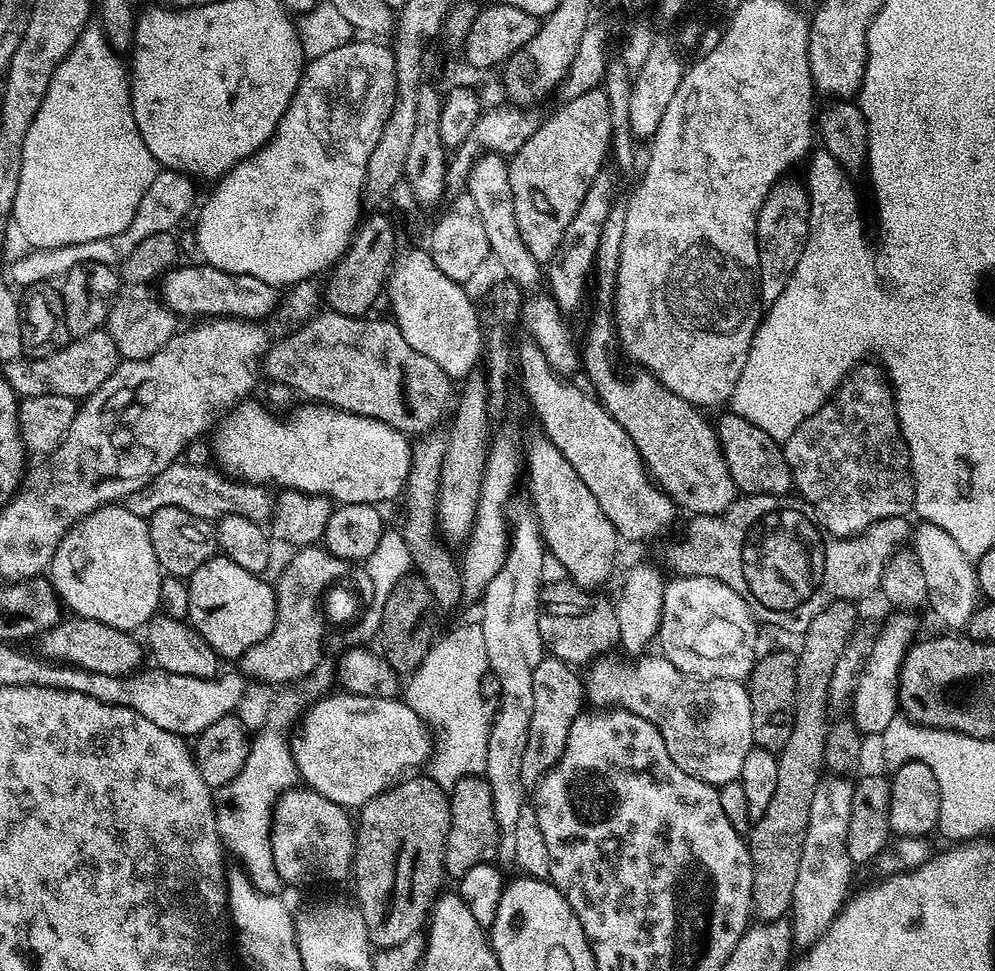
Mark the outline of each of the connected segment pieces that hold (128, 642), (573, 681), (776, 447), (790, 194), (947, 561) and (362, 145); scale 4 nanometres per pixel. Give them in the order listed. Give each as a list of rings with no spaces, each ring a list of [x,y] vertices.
[[[64,618],[60,624],[41,633],[38,643],[41,648],[39,651],[45,657],[55,658],[74,668],[85,668],[91,672],[111,676],[127,676],[135,673],[145,663],[143,662],[145,645],[143,643],[140,645],[134,637],[132,632],[123,632],[114,626],[106,626],[102,622]]]
[[[545,655],[538,662],[534,670],[534,712],[530,720],[529,740],[526,742],[526,752],[522,759],[522,782],[528,790],[535,789],[548,771],[554,767],[562,758],[566,750],[566,740],[570,738],[570,726],[574,726],[574,718],[586,704],[586,684],[573,665],[562,662],[557,656]]]
[[[727,414],[715,421],[716,437],[720,440],[720,449],[726,458],[726,466],[730,470],[730,478],[734,478],[737,489],[744,496],[786,496],[793,491],[792,475],[784,457],[783,447],[766,434],[766,430],[758,430],[754,422],[746,422],[744,416]]]
[[[781,181],[773,188],[763,203],[756,223],[756,245],[758,246],[760,301],[768,307],[778,300],[789,281],[790,274],[798,266],[802,251],[809,236],[809,200],[807,189],[800,185]]]
[[[919,523],[912,538],[912,551],[918,558],[922,574],[925,575],[927,590],[927,607],[948,628],[962,630],[973,616],[973,610],[978,606],[979,584],[973,561],[958,547],[958,542],[933,523]]]
[[[352,38],[348,44],[336,50],[327,51],[322,57],[308,60],[304,73],[298,82],[298,90],[286,110],[282,114],[282,122],[278,122],[276,132],[250,158],[236,165],[219,180],[215,181],[212,193],[204,205],[199,205],[200,217],[196,220],[196,248],[200,251],[199,259],[205,264],[214,266],[230,274],[250,274],[254,278],[262,278],[262,282],[270,282],[277,286],[295,286],[302,280],[319,277],[319,272],[327,273],[336,261],[348,251],[352,237],[358,231],[362,220],[362,197],[366,182],[366,164],[370,162],[370,154],[374,154],[374,146],[382,138],[384,124],[396,105],[396,56],[387,43],[376,38]]]

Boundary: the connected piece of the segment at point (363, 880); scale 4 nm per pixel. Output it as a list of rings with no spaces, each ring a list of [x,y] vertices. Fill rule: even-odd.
[[[412,774],[394,783],[391,788],[385,789],[384,792],[378,794],[372,801],[366,802],[358,812],[358,814],[360,814],[360,822],[358,820],[358,827],[355,829],[356,854],[354,857],[356,896],[360,899],[360,901],[358,901],[358,907],[362,915],[364,915],[366,930],[369,931],[369,938],[372,944],[380,950],[393,948],[402,942],[406,942],[425,927],[426,921],[429,919],[432,911],[432,906],[436,902],[436,897],[441,895],[443,888],[440,887],[443,886],[444,880],[446,881],[445,856],[447,854],[448,835],[450,834],[452,802],[449,793],[442,785],[439,785],[438,782],[433,780],[428,774],[420,775],[422,774]]]

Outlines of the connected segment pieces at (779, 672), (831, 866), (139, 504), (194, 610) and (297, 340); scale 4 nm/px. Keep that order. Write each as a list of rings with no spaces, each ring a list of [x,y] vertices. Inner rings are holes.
[[[768,652],[752,665],[746,687],[750,694],[750,722],[752,742],[755,747],[779,753],[794,730],[794,678],[796,677],[796,652]]]
[[[825,775],[814,790],[790,913],[792,943],[797,949],[809,948],[831,926],[849,899],[848,887],[852,884],[854,865],[846,850],[846,834],[850,831],[850,806],[853,798],[853,781],[843,775]]]
[[[177,462],[166,466],[162,474],[147,490],[129,496],[126,507],[130,514],[138,514],[145,518],[152,516],[154,510],[162,510],[162,506],[178,506],[182,510],[190,510],[203,520],[220,521],[224,516],[241,515],[243,518],[259,522],[272,519],[274,496],[265,485],[249,484],[246,480],[237,480],[215,467],[203,468],[200,464],[184,464]]]
[[[217,554],[208,560],[192,576],[187,577],[190,594],[190,610],[186,620],[197,634],[225,661],[239,661],[262,638],[270,634],[276,621],[276,590],[264,581],[263,575],[238,566],[228,556]]]
[[[331,310],[317,311],[316,315],[311,320],[307,320],[306,323],[293,327],[289,336],[284,336],[275,341],[269,347],[268,352],[265,354],[262,361],[262,372],[268,380],[273,384],[284,384],[288,388],[291,388],[293,393],[304,395],[303,399],[308,402],[315,402],[318,404],[328,404],[331,408],[341,408],[347,412],[353,412],[359,416],[365,416],[366,418],[374,418],[378,422],[386,422],[386,426],[394,426],[394,430],[403,432],[405,434],[413,434],[412,432],[420,432],[416,434],[428,434],[436,428],[440,423],[447,421],[449,417],[453,415],[455,406],[458,401],[458,388],[454,383],[454,380],[443,372],[442,367],[437,363],[432,362],[426,358],[423,354],[418,354],[406,342],[406,339],[402,336],[402,330],[396,325],[396,322],[392,318],[387,320],[372,320],[373,318],[361,318],[358,316],[347,316],[341,312],[334,312]]]

